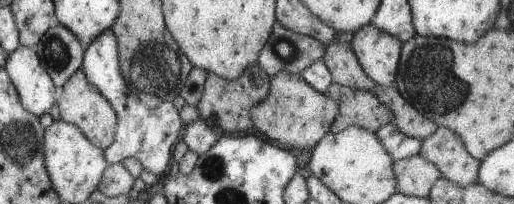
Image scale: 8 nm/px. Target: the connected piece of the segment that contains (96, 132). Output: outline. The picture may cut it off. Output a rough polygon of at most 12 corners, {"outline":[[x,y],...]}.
{"outline":[[79,68],[56,101],[63,121],[99,149],[114,140],[116,111]]}

